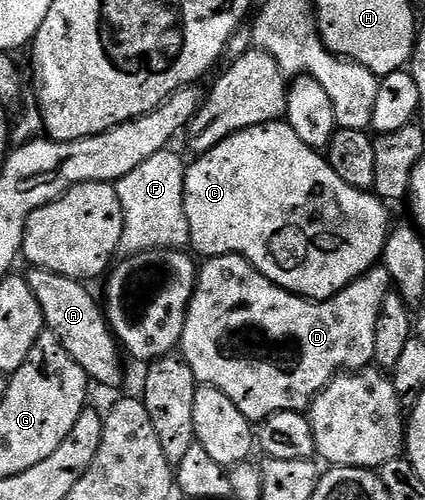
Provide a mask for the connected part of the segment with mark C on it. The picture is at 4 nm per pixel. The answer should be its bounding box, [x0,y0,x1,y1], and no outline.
[184,120,392,301]

